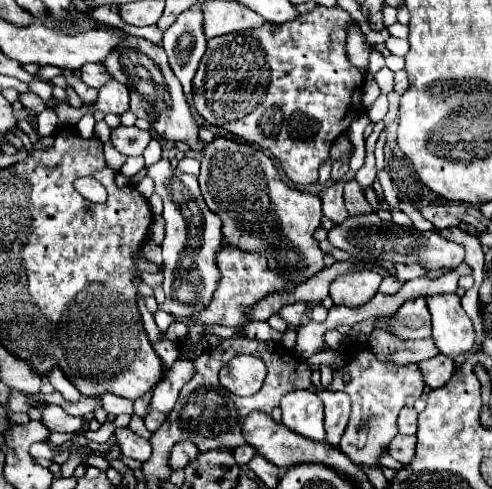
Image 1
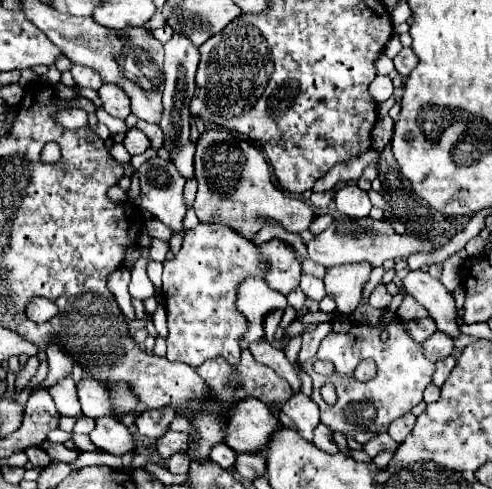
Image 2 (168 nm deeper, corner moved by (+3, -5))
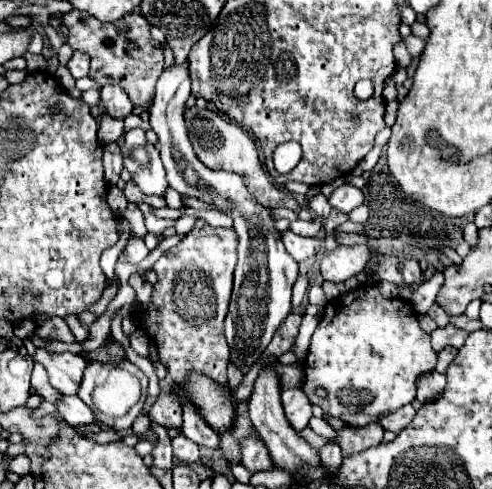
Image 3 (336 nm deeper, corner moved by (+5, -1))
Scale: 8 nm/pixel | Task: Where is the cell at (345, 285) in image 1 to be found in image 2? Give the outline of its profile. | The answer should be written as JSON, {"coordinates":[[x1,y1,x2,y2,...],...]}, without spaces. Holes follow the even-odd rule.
{"coordinates":[[368,262,342,264,326,270,326,294,336,300,340,314,350,314,356,310,362,298,362,288,370,278,370,270,372,266]]}

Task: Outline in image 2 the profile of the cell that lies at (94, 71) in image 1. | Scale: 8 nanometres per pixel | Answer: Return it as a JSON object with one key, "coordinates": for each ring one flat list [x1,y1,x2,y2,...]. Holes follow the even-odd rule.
{"coordinates":[[72,66,70,72,74,76,76,86,82,86,82,88,88,86,88,88,94,88,94,90,98,90,102,86,102,80,100,80,98,72,88,68,88,66]]}

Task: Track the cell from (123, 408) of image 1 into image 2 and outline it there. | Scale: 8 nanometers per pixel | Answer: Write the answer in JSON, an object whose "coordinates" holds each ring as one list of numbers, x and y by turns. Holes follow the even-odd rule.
{"coordinates":[[84,376,78,384,78,400,82,404,82,412,88,418,100,418,110,414,110,392,104,384,100,384,92,376]]}

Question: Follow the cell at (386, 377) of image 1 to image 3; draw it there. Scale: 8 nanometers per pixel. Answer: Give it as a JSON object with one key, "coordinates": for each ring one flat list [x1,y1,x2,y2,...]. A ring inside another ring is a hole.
{"coordinates":[[366,284,326,304,324,318,312,334,312,344,304,360,304,384,302,390,312,404,318,404,324,414,342,420,354,428,362,428,380,416,394,412,416,398,416,386,422,372,432,372,436,364,436,352,430,346,430,336,418,326,410,302,400,298,384,298,378,286],[322,386,328,396,318,398,314,390]]}

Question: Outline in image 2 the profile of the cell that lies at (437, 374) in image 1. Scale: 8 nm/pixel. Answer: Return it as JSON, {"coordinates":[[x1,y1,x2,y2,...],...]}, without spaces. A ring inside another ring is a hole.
{"coordinates":[[448,356,448,358,440,360,440,362,436,362,436,372,434,372,434,378,432,378,432,382,434,382,436,386,442,386,442,384,446,382,446,378,450,376,450,372,452,372,454,364,456,364,454,356]]}

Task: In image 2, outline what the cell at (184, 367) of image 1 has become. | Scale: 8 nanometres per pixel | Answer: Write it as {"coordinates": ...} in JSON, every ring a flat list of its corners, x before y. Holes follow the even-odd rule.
{"coordinates":[[172,408,144,412,144,414,140,414,140,418,136,418,138,432,142,436,146,436,146,438,160,438,168,430,168,426,174,420,174,416,176,416,176,412]]}

